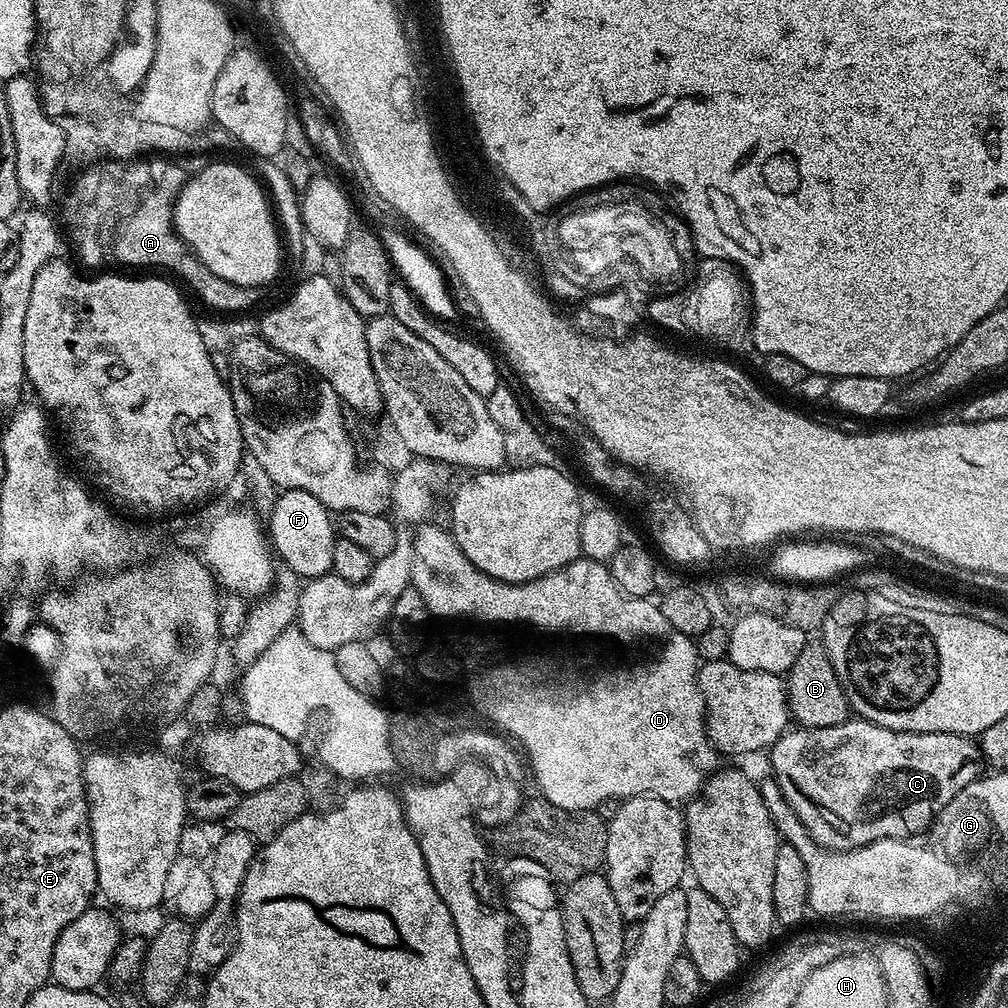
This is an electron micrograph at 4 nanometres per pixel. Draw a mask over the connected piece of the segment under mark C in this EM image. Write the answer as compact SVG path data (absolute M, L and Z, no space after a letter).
M849 718L838 726L830 726L829 728L801 728L789 730L772 745L770 749L772 764L778 764L778 768L782 768L784 772L788 772L792 776L794 766L798 772L808 772L806 766L826 766L830 772L832 768L832 758L834 762L838 760L840 764L844 764L844 768L856 766L860 774L856 774L856 778L864 776L864 768L868 768L868 782L864 784L872 784L874 790L880 792L880 800L882 800L882 818L878 818L878 832L886 832L886 840L908 840L909 838L920 838L928 832L937 811L959 791L962 791L967 784L971 784L973 780L981 775L982 769L982 752L978 747L977 741L970 736L962 736L959 732L895 732L892 728L883 728L877 724L870 723L869 720L861 720L859 718Z

